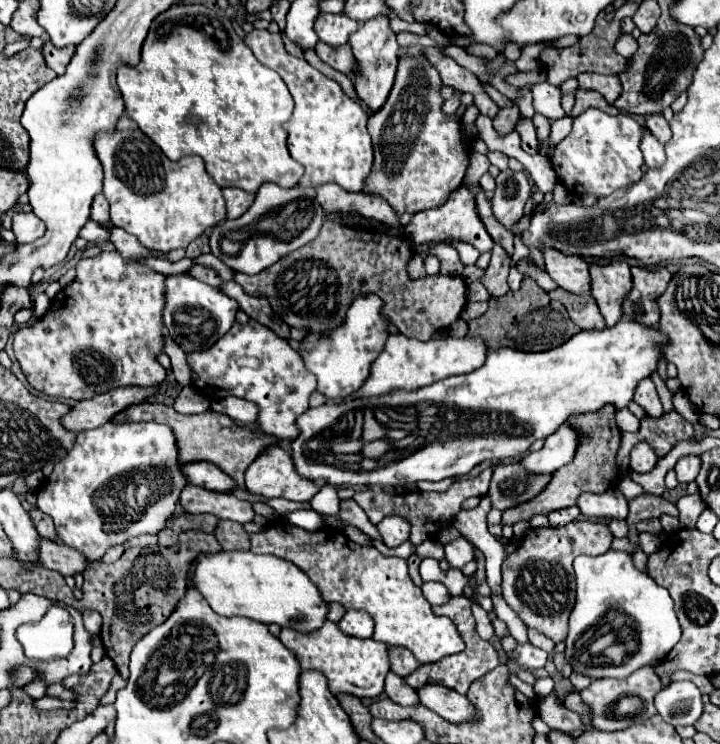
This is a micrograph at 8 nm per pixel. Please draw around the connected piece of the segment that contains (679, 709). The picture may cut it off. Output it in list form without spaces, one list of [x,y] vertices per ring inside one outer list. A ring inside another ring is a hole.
[[[671,682],[655,696],[655,708],[661,718],[673,726],[695,724],[703,714],[701,692],[693,682]]]

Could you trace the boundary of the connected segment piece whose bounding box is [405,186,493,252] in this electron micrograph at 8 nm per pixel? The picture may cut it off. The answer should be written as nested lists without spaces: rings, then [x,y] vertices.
[[[457,188],[453,192],[453,196],[449,196],[449,200],[435,210],[427,210],[427,212],[419,212],[411,218],[411,222],[405,226],[405,236],[413,242],[413,244],[425,244],[425,242],[465,242],[475,246],[479,252],[489,252],[493,248],[493,240],[491,236],[487,236],[487,230],[483,228],[483,222],[477,216],[477,208],[475,208],[475,198],[471,192],[467,192],[467,188]]]

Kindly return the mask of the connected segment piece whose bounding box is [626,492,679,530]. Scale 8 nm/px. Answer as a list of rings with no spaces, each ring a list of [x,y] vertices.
[[[639,494],[637,498],[628,501],[629,513],[626,522],[629,522],[629,528],[633,530],[635,524],[644,519],[659,518],[662,513],[678,517],[679,512],[675,504],[668,502],[661,496],[653,494]]]

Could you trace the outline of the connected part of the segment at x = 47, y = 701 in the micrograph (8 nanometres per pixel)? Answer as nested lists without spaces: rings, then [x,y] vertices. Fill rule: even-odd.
[[[45,696],[45,698],[37,700],[35,706],[37,706],[37,708],[43,708],[43,710],[53,710],[53,708],[75,708],[75,702],[59,700],[59,698],[53,698],[53,696]]]

